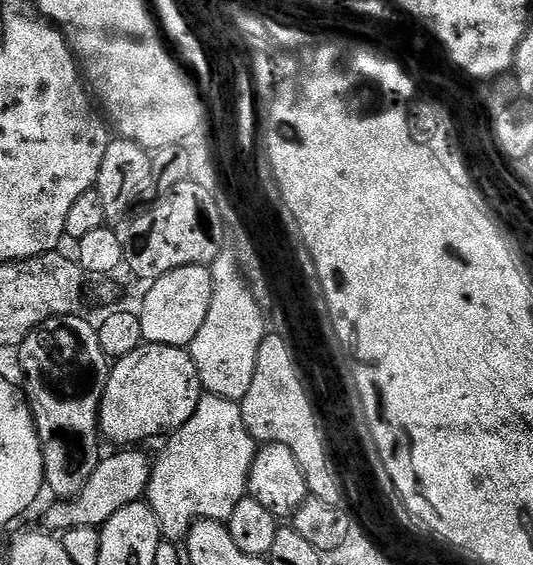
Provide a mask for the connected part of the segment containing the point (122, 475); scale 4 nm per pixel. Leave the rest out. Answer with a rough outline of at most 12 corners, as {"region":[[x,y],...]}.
{"region":[[106,454],[75,499],[54,502],[53,533],[100,528],[146,498],[153,459]]}

